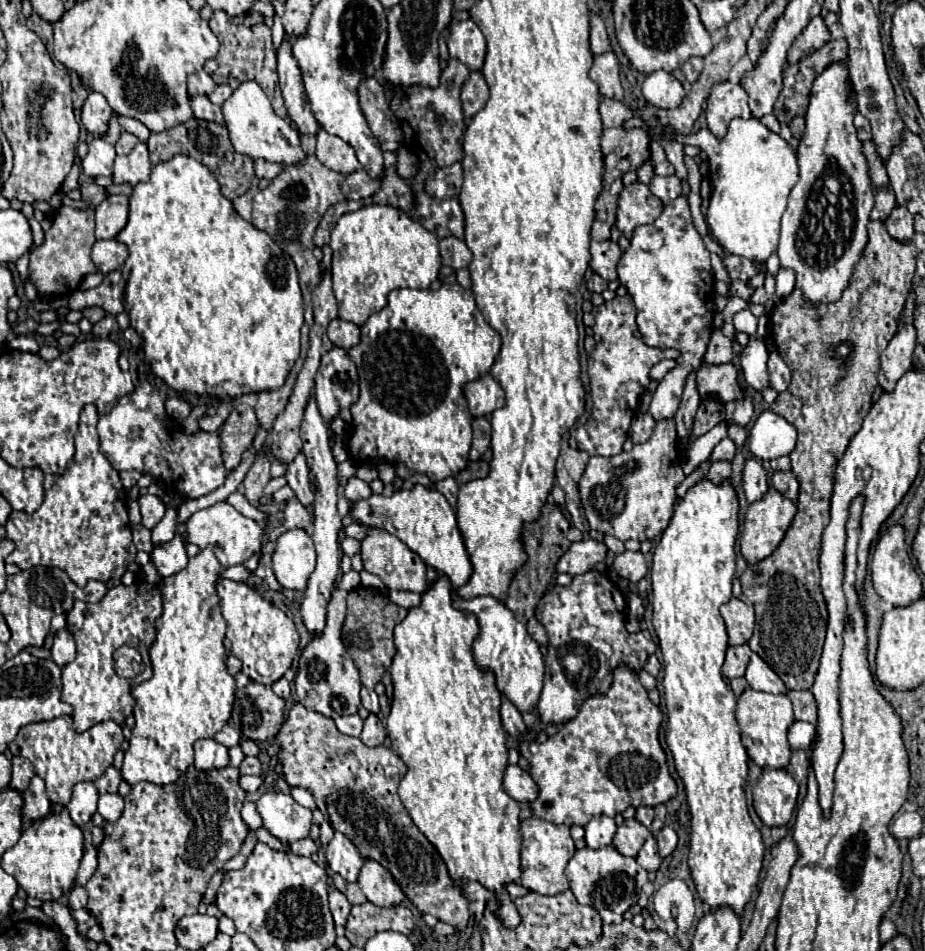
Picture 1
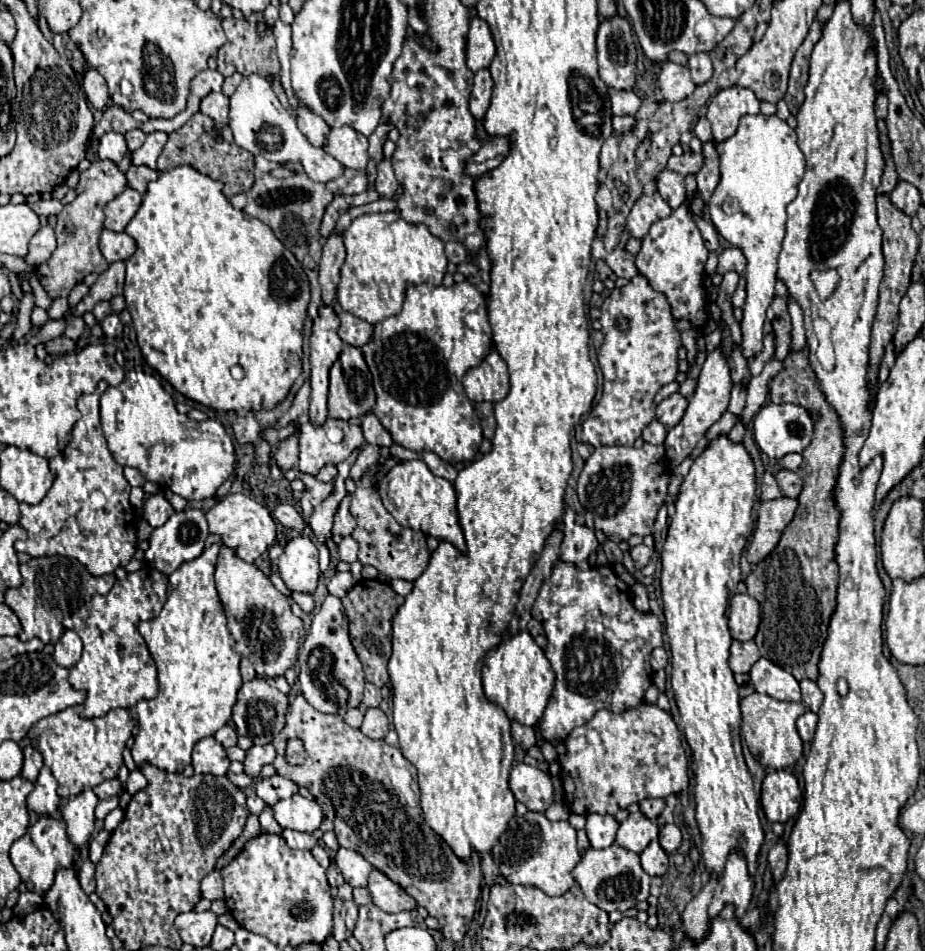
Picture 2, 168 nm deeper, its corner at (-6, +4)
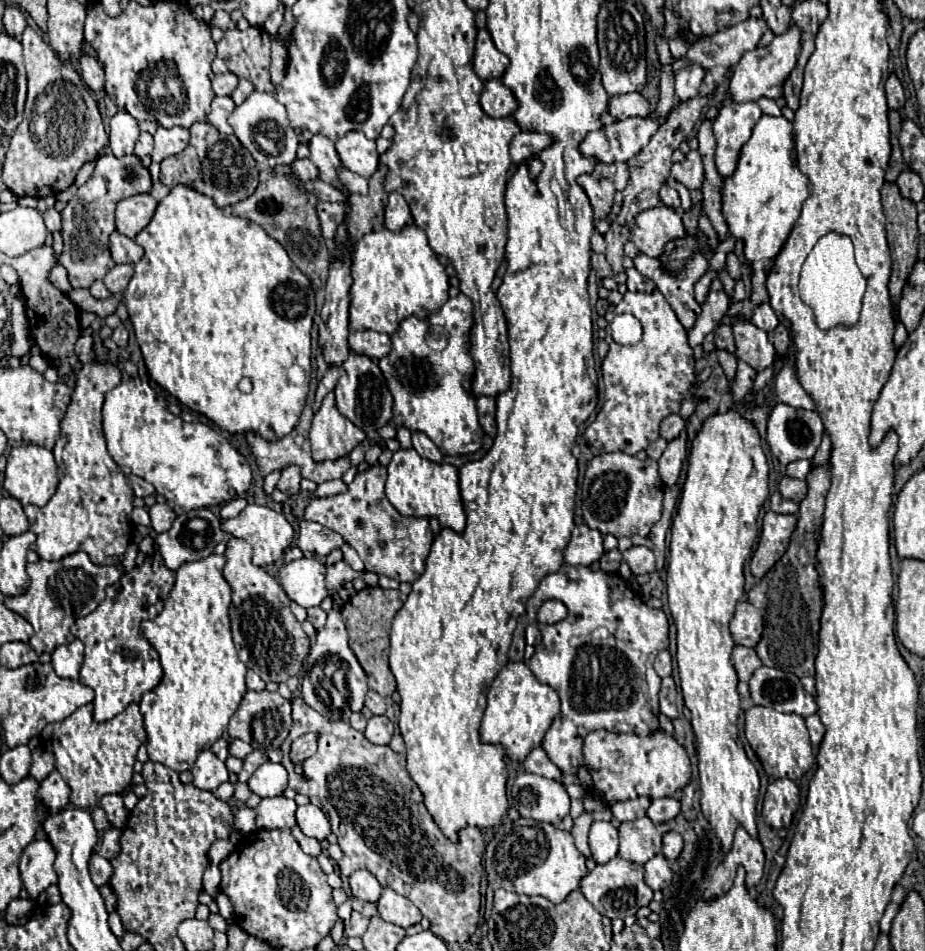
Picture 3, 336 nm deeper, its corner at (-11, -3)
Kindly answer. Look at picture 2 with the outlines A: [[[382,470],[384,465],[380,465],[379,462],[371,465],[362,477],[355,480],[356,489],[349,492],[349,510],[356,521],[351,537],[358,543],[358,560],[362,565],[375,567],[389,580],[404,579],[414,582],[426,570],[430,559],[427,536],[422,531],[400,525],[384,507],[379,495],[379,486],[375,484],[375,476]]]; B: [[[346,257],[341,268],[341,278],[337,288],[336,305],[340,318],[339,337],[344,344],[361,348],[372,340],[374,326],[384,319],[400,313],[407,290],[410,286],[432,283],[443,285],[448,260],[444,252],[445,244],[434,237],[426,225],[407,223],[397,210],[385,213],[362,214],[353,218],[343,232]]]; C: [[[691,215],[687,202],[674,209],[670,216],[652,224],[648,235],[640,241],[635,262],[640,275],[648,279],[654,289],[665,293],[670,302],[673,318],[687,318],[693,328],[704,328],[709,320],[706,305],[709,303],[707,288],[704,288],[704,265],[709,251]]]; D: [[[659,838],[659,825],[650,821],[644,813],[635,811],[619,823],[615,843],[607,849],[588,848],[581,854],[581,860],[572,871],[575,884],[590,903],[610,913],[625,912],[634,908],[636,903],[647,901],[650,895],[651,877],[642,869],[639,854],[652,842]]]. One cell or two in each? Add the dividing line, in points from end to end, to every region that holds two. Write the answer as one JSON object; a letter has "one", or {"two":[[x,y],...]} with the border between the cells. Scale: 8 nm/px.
{"A":"one","B":{"two":[[338,308],[341,307],[359,318],[367,320],[372,325]]},"C":"one","D":{"two":[[615,843],[627,849],[638,854]]}}

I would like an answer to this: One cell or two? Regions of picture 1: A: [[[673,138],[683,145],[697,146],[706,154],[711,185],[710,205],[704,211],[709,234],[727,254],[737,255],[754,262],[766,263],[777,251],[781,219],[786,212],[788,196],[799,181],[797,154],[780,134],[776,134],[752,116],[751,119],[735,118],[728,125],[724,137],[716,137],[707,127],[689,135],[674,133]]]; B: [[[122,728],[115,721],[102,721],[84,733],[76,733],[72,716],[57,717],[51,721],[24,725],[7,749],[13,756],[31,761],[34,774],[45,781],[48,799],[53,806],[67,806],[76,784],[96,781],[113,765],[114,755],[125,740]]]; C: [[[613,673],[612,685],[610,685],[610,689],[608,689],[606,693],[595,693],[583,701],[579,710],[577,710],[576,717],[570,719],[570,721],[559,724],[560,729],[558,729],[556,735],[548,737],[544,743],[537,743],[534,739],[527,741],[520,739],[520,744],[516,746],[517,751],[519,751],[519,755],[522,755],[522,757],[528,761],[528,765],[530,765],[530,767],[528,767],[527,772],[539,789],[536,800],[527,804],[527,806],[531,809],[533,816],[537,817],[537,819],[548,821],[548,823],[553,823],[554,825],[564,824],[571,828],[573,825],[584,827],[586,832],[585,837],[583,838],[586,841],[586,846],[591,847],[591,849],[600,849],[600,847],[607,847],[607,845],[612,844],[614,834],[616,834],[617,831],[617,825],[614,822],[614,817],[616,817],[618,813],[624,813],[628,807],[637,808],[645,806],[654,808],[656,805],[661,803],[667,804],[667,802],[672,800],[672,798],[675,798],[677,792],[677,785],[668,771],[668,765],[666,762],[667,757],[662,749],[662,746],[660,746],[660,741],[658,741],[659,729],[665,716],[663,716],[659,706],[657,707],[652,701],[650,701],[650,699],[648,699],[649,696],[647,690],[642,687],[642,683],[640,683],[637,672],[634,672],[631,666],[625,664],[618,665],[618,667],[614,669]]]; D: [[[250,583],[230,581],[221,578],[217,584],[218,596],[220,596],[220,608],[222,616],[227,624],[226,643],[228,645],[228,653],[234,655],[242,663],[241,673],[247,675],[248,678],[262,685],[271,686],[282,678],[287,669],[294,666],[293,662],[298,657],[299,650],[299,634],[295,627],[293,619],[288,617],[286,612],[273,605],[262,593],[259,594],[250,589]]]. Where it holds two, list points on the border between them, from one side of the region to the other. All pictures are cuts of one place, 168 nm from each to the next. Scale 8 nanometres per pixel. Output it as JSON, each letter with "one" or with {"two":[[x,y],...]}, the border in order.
{"A":"one","B":"one","C":{"two":[[613,818],[605,814],[598,814],[584,827]]},"D":"one"}

